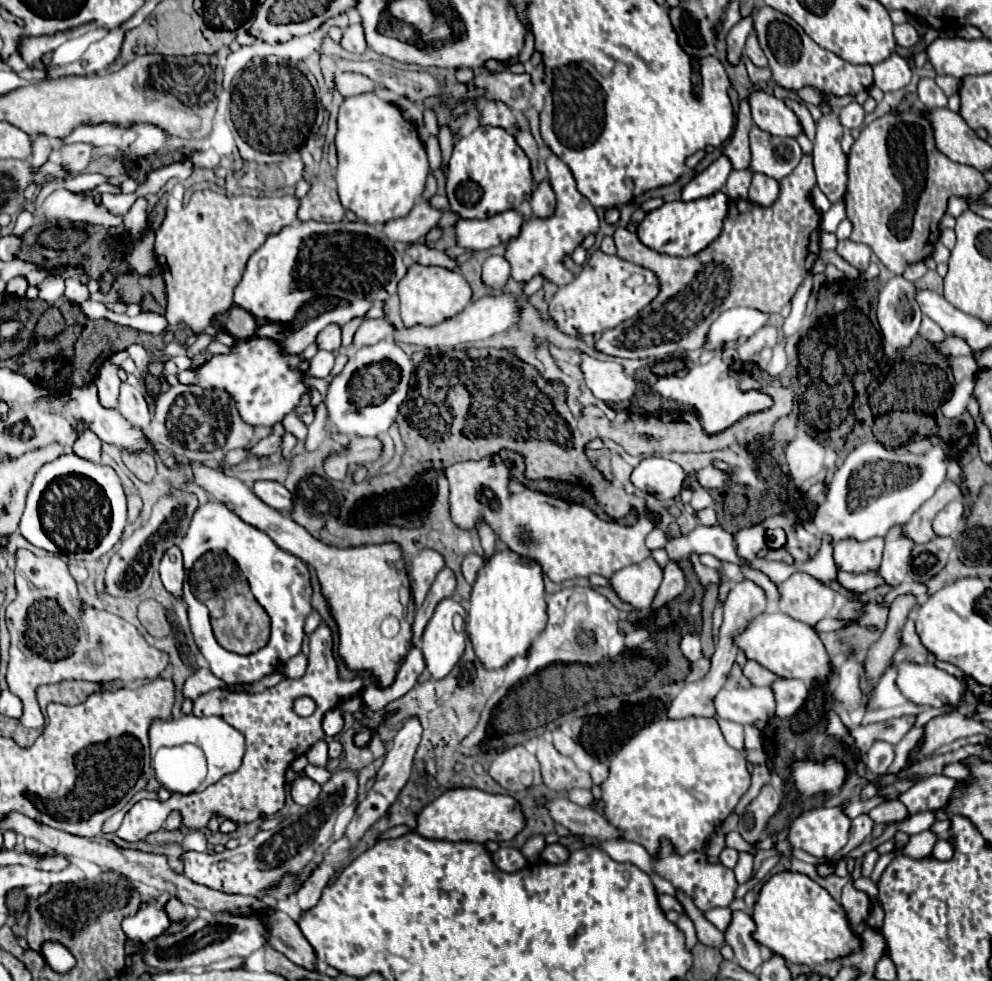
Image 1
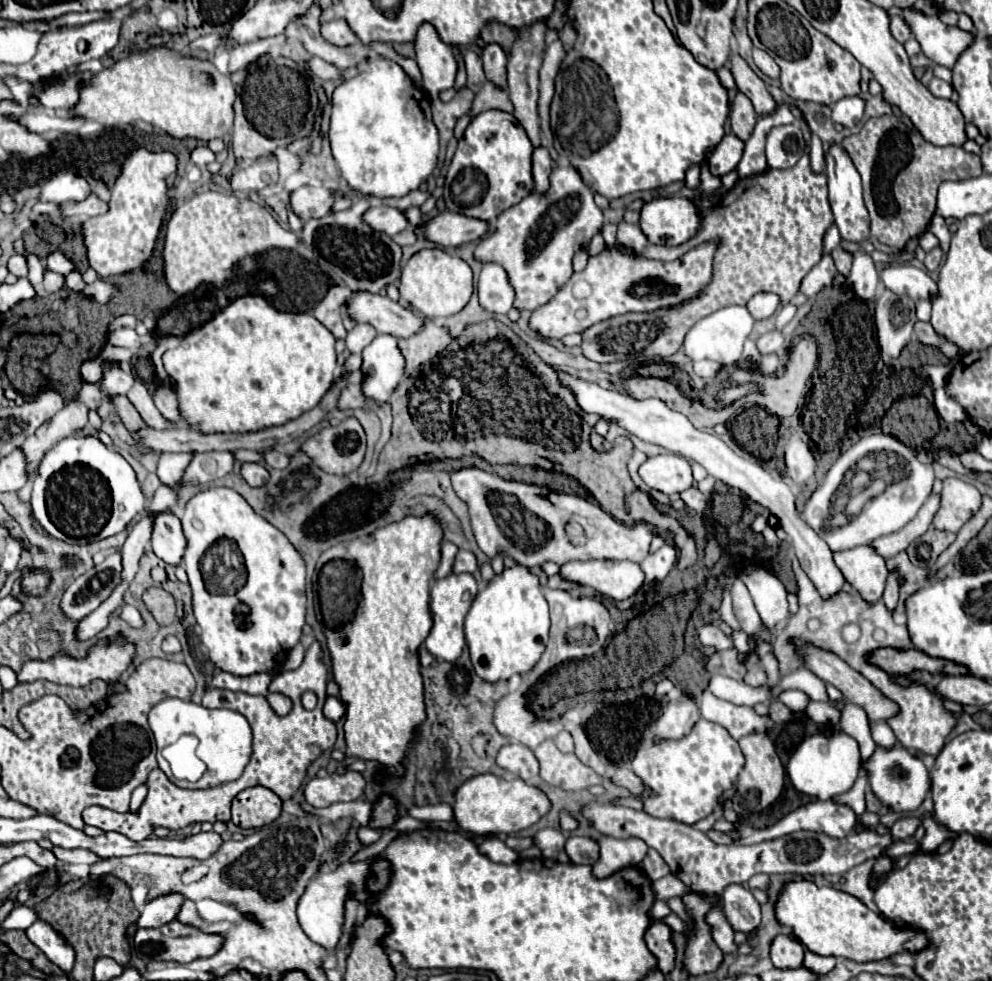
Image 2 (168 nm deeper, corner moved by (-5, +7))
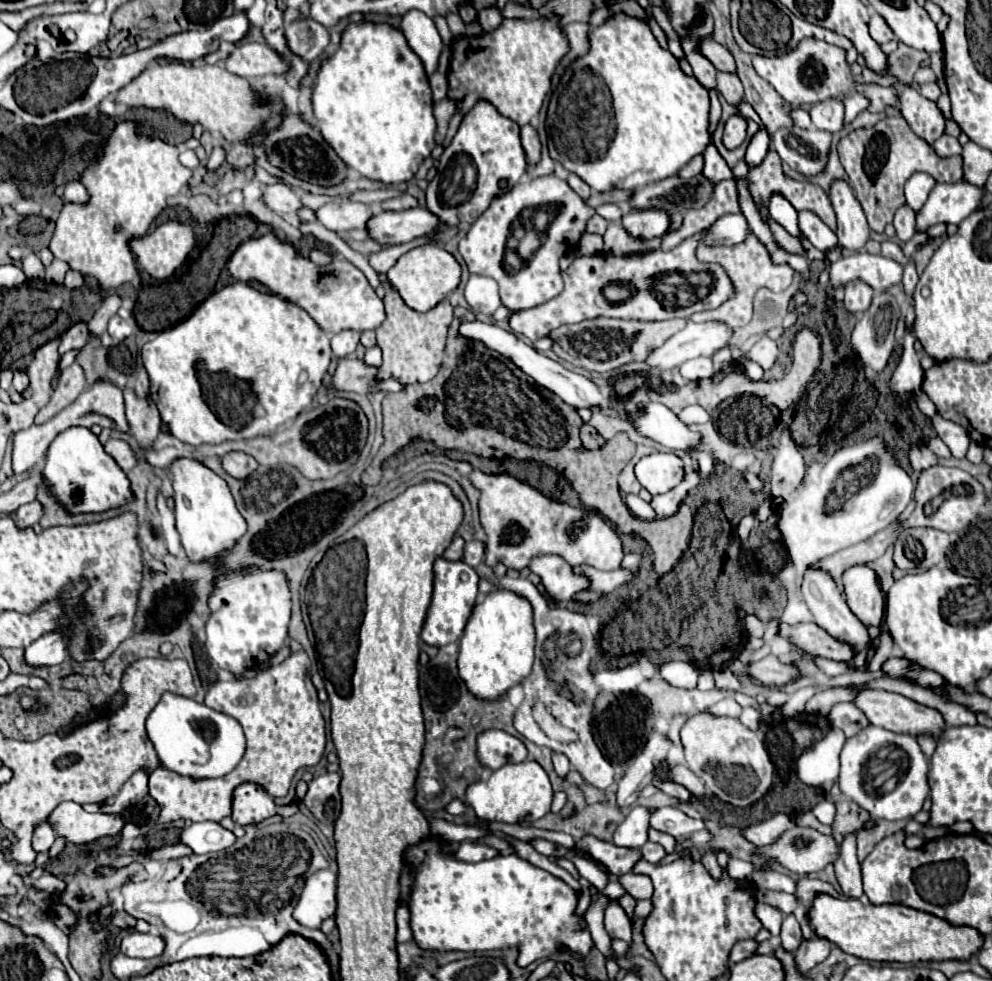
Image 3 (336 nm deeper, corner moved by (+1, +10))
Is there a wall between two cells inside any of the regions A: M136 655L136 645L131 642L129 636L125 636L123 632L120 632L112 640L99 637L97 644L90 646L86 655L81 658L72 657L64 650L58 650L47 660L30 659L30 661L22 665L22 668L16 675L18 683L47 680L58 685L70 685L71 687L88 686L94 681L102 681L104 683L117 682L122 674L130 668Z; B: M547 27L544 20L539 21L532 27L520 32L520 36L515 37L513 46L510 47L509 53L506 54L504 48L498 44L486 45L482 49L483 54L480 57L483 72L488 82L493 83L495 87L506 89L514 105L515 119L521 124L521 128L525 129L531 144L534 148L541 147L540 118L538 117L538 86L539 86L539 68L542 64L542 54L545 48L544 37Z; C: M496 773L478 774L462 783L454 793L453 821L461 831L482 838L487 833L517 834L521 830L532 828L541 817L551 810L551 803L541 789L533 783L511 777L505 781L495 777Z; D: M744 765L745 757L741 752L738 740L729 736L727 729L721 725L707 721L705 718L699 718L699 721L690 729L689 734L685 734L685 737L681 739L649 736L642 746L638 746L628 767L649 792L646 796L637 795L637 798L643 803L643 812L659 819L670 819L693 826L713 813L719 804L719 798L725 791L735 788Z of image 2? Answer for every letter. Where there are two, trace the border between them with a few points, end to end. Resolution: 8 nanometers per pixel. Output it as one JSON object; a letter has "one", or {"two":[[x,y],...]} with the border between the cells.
{"A":"one","B":{"two":[[508,55],[506,63],[506,88]]},"C":"one","D":"one"}

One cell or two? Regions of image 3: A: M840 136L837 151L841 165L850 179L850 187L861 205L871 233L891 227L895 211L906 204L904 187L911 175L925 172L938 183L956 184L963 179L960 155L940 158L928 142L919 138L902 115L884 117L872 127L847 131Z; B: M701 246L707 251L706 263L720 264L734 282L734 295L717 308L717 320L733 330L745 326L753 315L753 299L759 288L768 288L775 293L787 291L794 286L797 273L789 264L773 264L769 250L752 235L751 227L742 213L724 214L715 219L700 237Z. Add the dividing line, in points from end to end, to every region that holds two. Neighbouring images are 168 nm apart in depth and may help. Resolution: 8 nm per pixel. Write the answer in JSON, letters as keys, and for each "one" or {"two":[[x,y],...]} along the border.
{"A":"one","B":{"two":[[751,236],[735,245],[705,247]]}}

